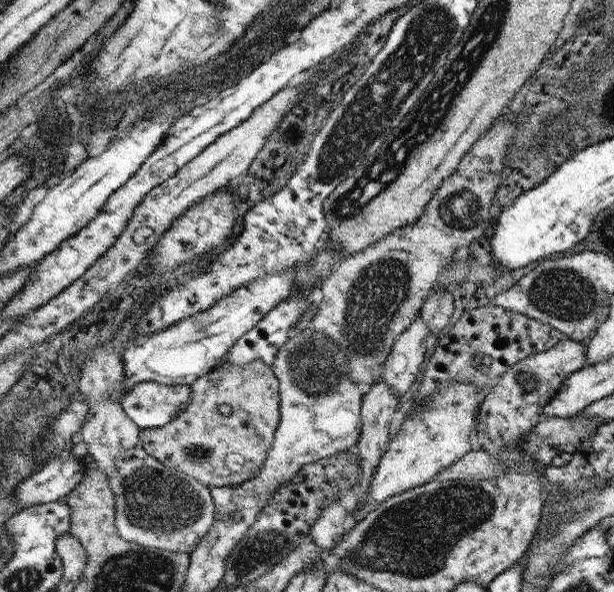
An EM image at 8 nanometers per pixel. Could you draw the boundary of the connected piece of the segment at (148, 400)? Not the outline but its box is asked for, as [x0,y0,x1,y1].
[123,382,191,430]

